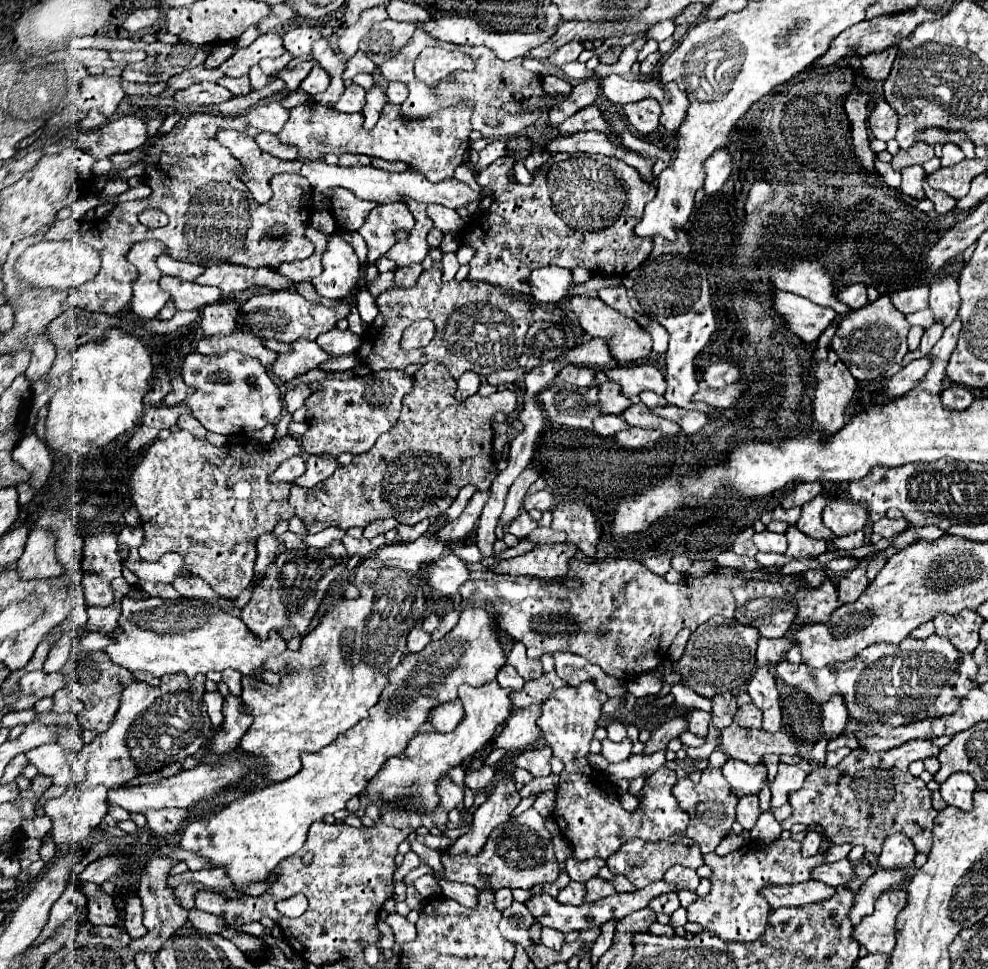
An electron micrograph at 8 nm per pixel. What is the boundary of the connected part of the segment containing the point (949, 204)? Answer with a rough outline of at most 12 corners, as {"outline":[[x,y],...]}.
{"outline":[[926,180],[923,190],[935,205],[935,211],[946,214],[956,205],[956,200],[945,192],[930,188]]}

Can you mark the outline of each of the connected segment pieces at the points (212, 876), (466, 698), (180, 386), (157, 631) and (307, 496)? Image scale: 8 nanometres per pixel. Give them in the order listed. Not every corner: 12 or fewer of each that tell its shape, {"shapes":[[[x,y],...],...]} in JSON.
{"shapes":[[[188,870],[170,876],[166,884],[174,890],[188,880],[200,880],[208,888],[230,886],[226,872]],[[498,682],[462,686],[452,732],[426,732],[368,782],[380,806],[438,806],[436,782],[512,714]],[[180,376],[172,380],[174,390],[164,398],[166,404],[180,404],[188,398]],[[122,600],[106,648],[162,678],[262,670],[286,650],[202,600]],[[424,364],[370,452],[290,504],[316,534],[434,520],[488,492],[494,412]]]}

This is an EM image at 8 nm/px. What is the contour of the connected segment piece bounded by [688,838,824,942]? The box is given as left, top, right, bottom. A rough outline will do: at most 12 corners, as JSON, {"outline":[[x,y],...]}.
{"outline":[[750,842],[704,856],[712,888],[688,920],[726,942],[768,926],[770,884],[810,880],[822,854],[800,842]]}

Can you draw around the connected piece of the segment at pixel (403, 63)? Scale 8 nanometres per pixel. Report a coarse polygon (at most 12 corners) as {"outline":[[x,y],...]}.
{"outline":[[422,28],[396,56],[380,66],[388,82],[414,88],[414,60],[426,47],[451,44],[434,40]]}

